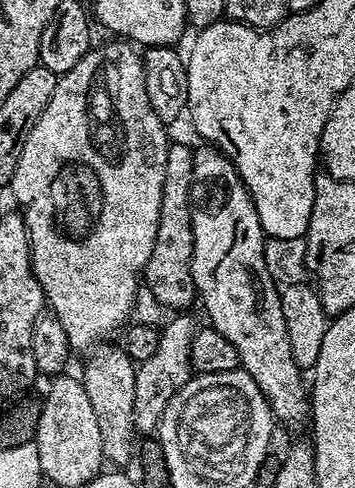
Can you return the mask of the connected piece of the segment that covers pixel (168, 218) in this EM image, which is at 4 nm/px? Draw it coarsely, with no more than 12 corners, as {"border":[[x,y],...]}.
{"border":[[170,143],[143,284],[166,310],[198,299],[191,274],[194,149]]}

